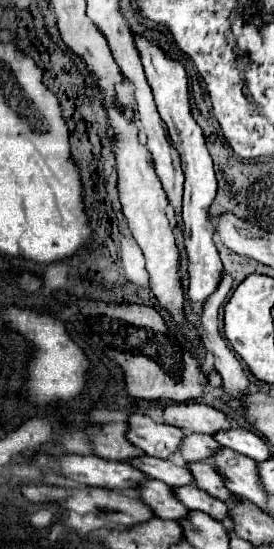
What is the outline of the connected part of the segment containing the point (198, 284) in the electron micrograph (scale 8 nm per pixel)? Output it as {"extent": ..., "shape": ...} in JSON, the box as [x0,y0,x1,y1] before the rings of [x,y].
{"extent":[133,36,223,312],"shape":[[[133,36],[137,50],[141,50],[145,74],[149,80],[149,86],[155,96],[157,110],[169,130],[169,138],[173,146],[177,148],[181,156],[181,168],[185,172],[185,186],[183,186],[183,244],[187,252],[187,274],[189,274],[189,288],[187,288],[187,302],[195,312],[203,310],[203,304],[207,298],[219,288],[219,282],[223,278],[223,264],[219,258],[219,252],[213,242],[213,230],[209,230],[209,206],[217,192],[217,180],[213,172],[213,162],[209,156],[209,150],[205,146],[205,136],[199,128],[199,124],[191,116],[189,106],[189,94],[187,94],[187,76],[179,62],[173,62],[161,48],[157,48],[153,42],[149,42],[143,36]]]}

